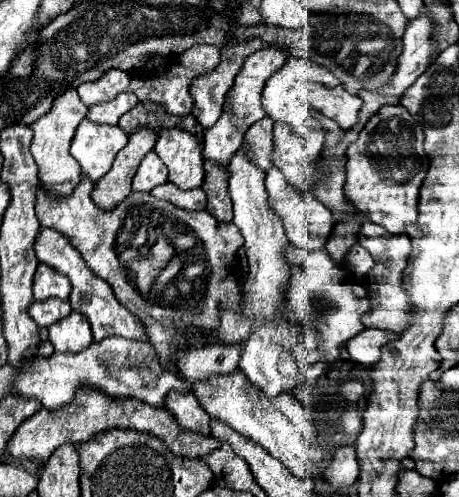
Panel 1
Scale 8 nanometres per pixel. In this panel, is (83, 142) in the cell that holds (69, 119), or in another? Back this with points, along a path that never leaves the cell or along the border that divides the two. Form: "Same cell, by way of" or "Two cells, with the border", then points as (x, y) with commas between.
Two cells, with the border (82, 175), (81, 165), (71, 156), (70, 147), (79, 124), (86, 119)

